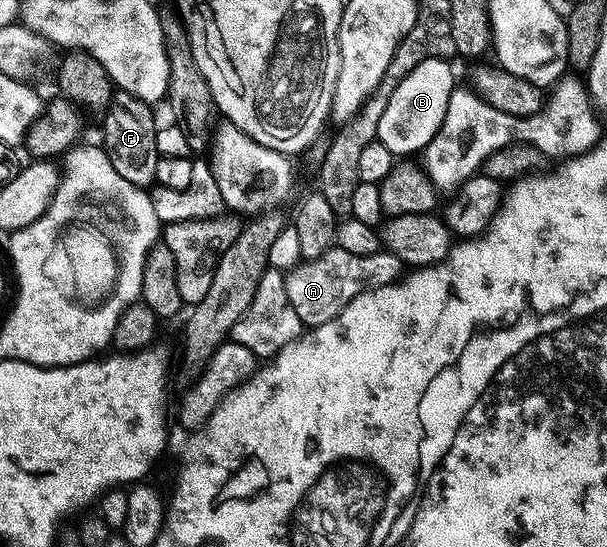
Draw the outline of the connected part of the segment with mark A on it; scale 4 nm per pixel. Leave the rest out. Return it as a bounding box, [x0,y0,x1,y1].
[285,246,404,328]

